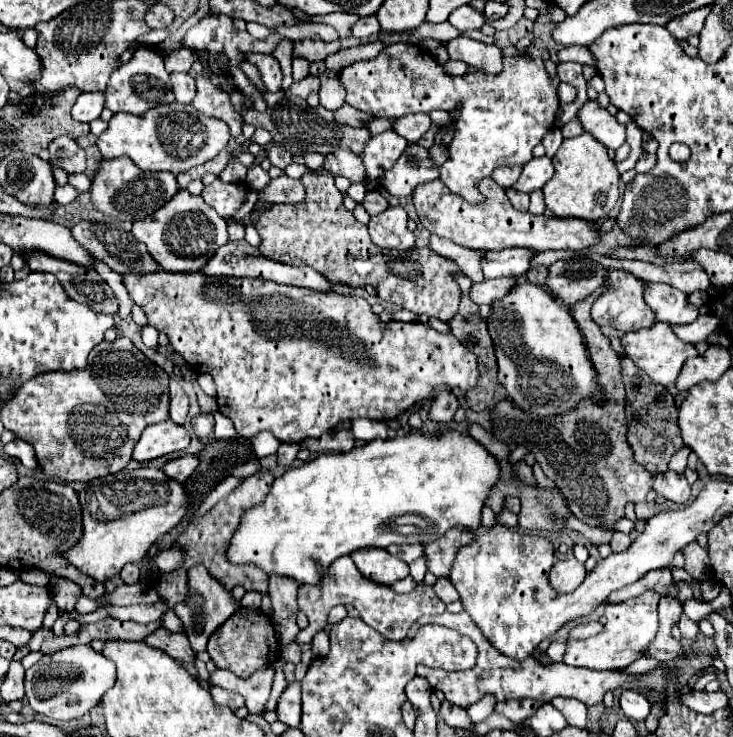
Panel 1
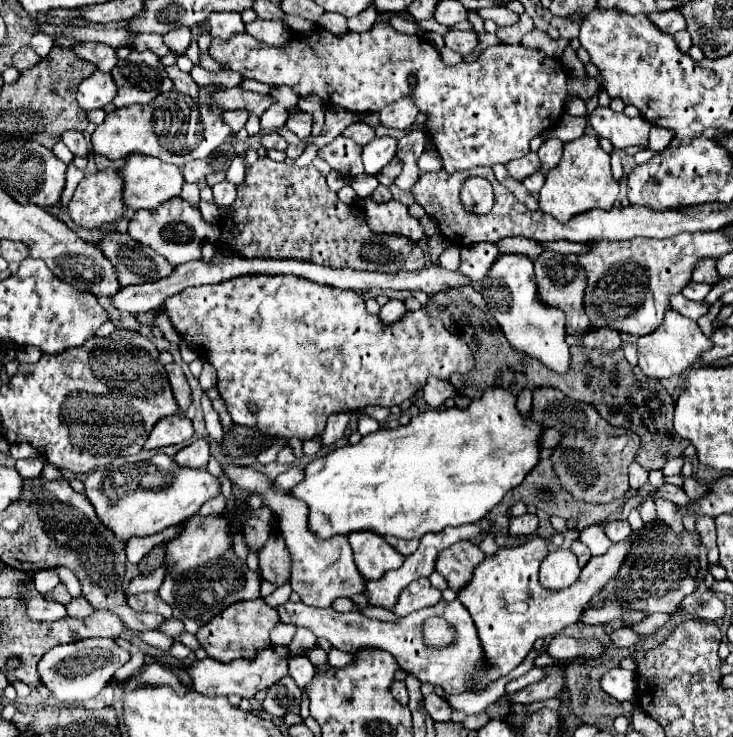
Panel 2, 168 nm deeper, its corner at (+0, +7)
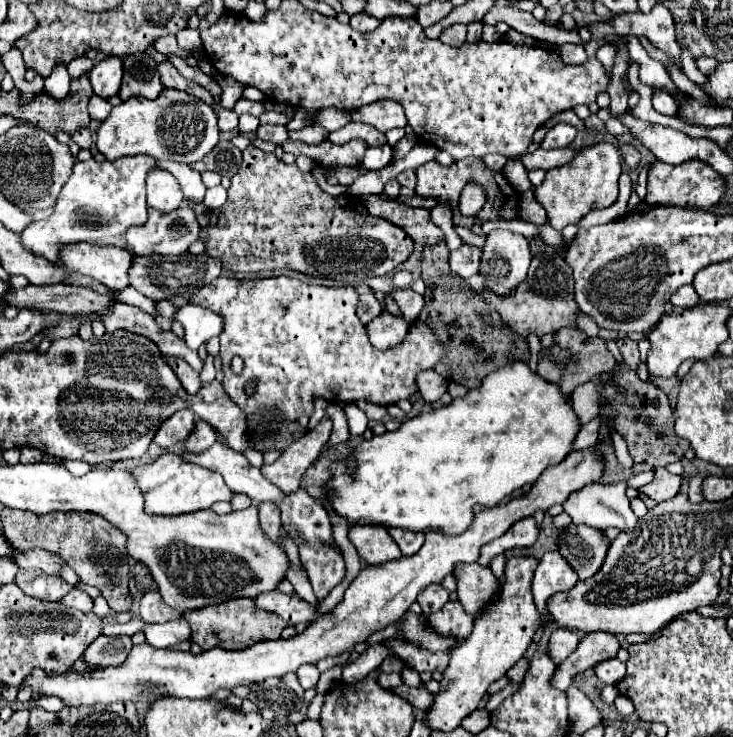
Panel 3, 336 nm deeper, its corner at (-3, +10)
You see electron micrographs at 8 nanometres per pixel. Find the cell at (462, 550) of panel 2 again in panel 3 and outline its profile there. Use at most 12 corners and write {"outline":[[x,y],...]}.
{"outline":[[480,563],[456,565],[458,601],[476,615],[498,593]]}

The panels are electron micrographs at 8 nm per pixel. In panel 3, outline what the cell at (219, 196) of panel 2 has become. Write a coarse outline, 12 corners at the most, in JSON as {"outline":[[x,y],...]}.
{"outline":[[222,185],[206,191],[204,205],[216,211],[226,201],[226,189]]}

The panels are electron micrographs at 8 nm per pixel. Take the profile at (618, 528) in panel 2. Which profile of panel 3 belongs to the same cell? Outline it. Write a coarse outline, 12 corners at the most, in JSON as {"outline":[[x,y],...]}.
{"outline":[[590,483],[564,511],[576,525],[632,531],[626,483]]}

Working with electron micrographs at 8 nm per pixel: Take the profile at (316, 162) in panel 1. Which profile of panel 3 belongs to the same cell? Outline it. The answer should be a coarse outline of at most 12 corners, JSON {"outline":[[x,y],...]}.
{"outline":[[322,109],[314,123],[328,132],[338,131],[352,121],[351,113]]}

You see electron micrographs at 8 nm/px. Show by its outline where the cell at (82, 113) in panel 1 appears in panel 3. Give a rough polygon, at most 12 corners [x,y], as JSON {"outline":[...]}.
{"outline":[[106,57],[88,73],[94,95],[118,95],[122,59]]}

